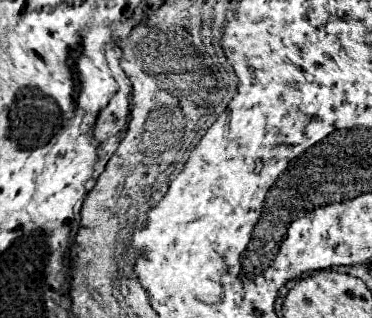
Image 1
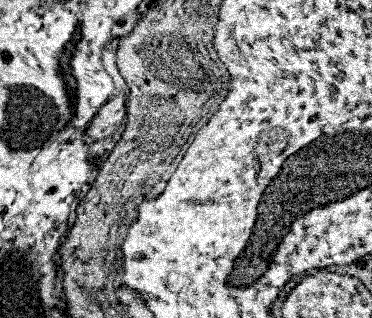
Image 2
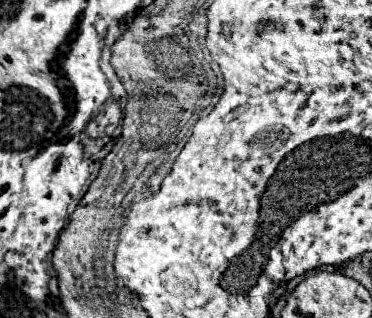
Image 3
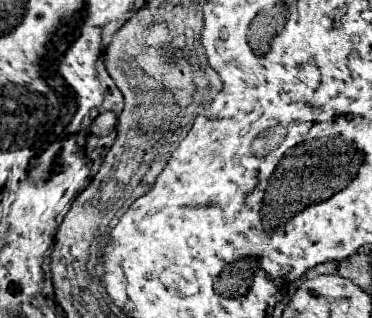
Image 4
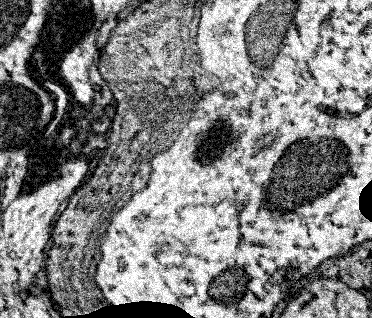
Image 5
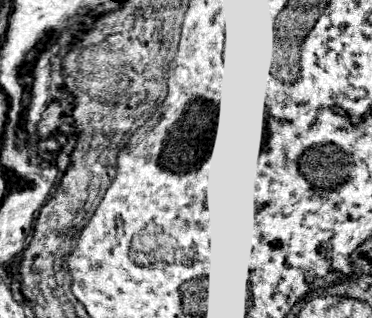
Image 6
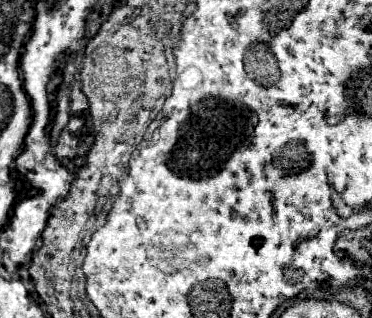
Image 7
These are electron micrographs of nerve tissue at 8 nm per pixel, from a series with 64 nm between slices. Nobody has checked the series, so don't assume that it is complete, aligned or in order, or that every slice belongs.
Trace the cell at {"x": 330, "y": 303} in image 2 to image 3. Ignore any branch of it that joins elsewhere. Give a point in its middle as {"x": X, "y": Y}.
{"x": 327, "y": 306}

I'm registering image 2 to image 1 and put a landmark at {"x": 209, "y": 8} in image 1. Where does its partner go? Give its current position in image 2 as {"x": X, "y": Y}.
{"x": 209, "y": 8}

